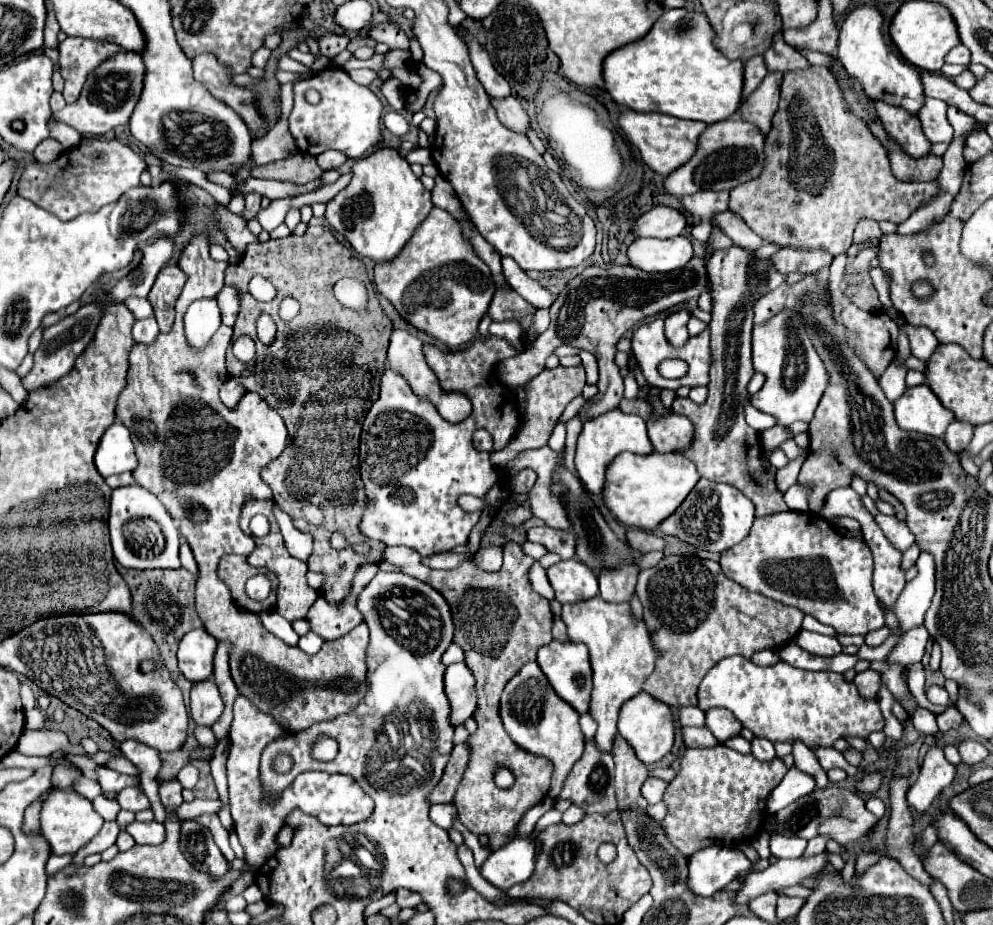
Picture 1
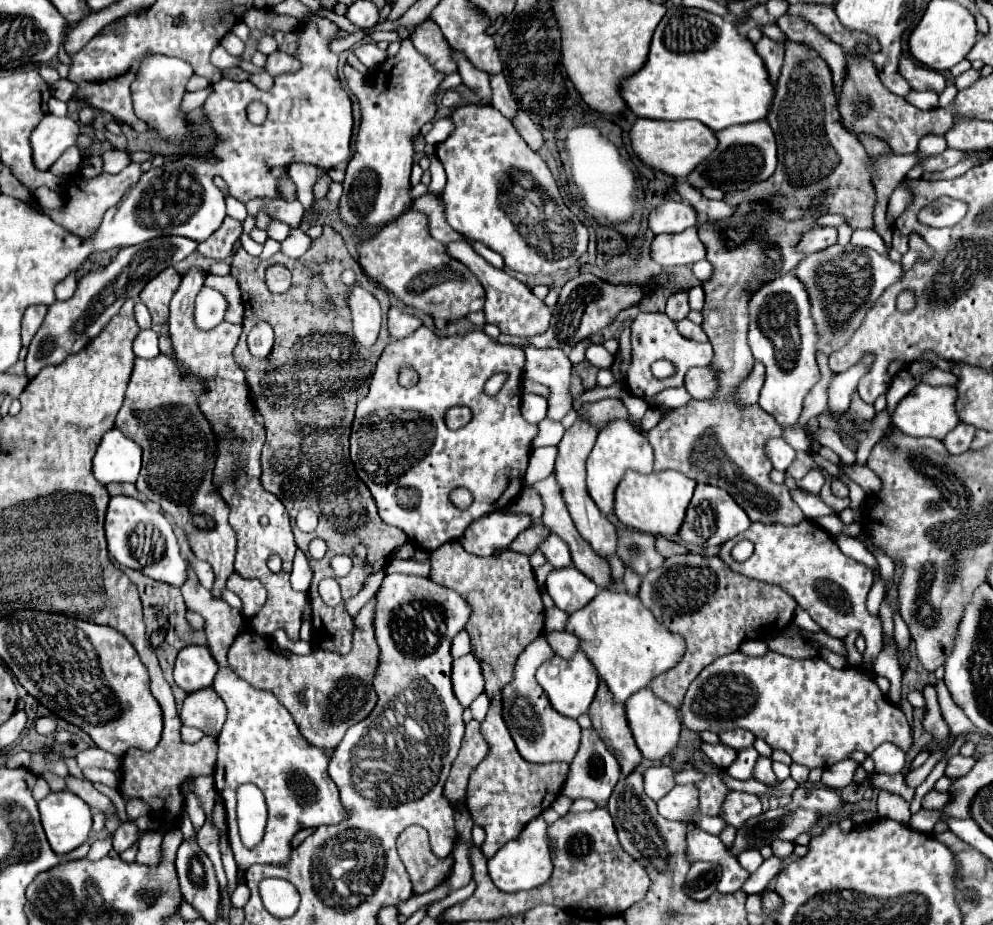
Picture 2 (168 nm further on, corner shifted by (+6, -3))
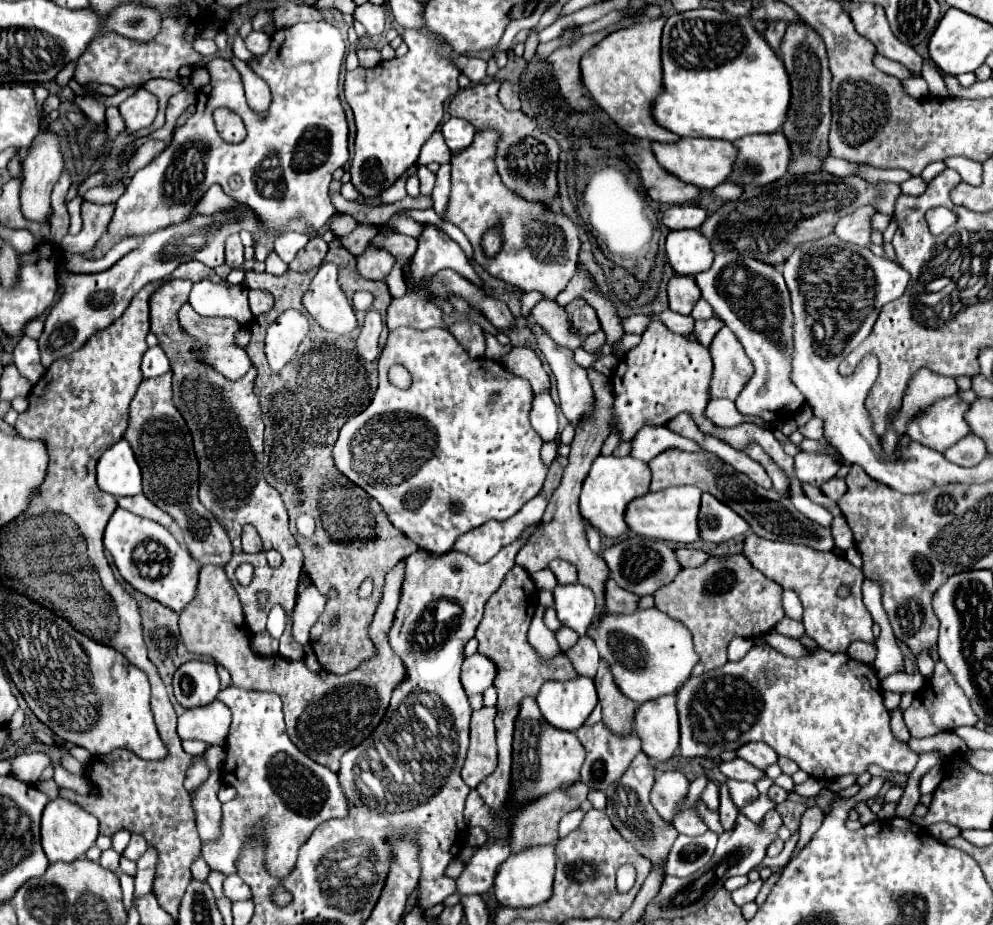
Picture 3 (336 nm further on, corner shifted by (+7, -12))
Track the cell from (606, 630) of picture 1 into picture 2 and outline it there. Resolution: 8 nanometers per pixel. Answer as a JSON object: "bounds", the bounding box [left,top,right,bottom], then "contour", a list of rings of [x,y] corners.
{"bounds":[565,588,685,702],"contour":[[[611,588],[599,590],[587,606],[569,614],[565,632],[579,638],[579,648],[595,666],[599,680],[613,694],[613,702],[625,702],[631,694],[649,686],[649,680],[673,668],[685,650],[683,638],[659,624],[637,596]]]}

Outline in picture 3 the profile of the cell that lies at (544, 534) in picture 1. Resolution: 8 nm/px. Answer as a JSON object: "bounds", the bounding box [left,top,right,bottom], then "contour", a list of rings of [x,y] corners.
{"bounds":[548,559,578,585],"contour":[[[554,559],[548,567],[552,569],[552,573],[556,575],[556,579],[558,579],[560,585],[568,585],[568,583],[576,583],[578,581],[576,567],[572,563],[564,561],[564,559]]]}

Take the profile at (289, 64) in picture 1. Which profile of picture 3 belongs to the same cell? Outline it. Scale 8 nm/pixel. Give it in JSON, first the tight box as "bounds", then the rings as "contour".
{"bounds":[232,35,254,61],"contour":[[[236,35],[236,37],[234,37],[232,51],[234,51],[234,55],[236,55],[238,59],[242,59],[242,61],[250,61],[250,59],[254,57],[254,55],[246,49],[246,45],[244,45],[244,41],[242,41],[242,37],[240,37],[240,35]]]}

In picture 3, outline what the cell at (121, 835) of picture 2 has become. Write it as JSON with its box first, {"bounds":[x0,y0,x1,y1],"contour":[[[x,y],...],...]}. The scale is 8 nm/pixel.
{"bounds":[122,835,148,861],"contour":[[[132,835],[128,847],[124,849],[122,855],[124,855],[126,859],[130,859],[130,861],[138,861],[138,857],[144,855],[146,849],[148,849],[148,847],[146,847],[146,841],[144,841],[140,835]]]}

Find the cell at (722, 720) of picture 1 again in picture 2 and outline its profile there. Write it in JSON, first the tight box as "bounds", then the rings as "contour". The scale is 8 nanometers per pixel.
{"bounds":[719,730,755,750],"contour":[[[725,730],[725,732],[719,732],[719,738],[723,744],[735,748],[735,750],[741,750],[741,748],[749,748],[753,746],[753,740],[755,736],[749,732],[749,730]]]}

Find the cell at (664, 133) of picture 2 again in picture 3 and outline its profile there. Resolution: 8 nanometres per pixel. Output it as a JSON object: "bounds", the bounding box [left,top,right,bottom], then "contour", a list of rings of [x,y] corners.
{"bounds":[652,137,736,189],"contour":[[[684,137],[678,143],[652,143],[652,151],[658,163],[682,179],[684,183],[692,183],[700,189],[714,189],[724,183],[732,173],[732,163],[736,161],[736,147],[722,139],[690,139]]]}

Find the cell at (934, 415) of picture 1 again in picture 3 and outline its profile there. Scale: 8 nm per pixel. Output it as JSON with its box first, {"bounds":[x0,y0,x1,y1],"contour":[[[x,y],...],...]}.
{"bounds":[908,395,970,453],"contour":[[[958,395],[940,399],[932,409],[912,419],[908,425],[908,435],[924,447],[944,453],[948,447],[958,443],[964,435],[970,433],[964,413],[970,409]]]}

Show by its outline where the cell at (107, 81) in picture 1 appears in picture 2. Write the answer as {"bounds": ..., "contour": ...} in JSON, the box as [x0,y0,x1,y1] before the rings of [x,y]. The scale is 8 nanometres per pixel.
{"bounds":[31,114,79,170],"contour":[[[47,114],[31,134],[33,160],[39,170],[49,170],[55,160],[75,144],[79,124],[71,118],[59,118]]]}

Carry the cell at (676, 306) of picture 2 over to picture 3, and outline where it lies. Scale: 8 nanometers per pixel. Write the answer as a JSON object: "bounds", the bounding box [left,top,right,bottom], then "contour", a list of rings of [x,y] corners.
{"bounds":[668,277,700,315],"contour":[[[672,277],[668,283],[668,303],[670,309],[680,315],[690,315],[692,307],[700,299],[700,287],[696,287],[694,277]]]}

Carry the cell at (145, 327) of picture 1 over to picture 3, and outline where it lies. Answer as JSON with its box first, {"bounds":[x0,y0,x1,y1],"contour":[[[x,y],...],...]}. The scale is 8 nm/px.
{"bounds":[142,347,170,379],"contour":[[[152,347],[144,353],[142,359],[142,373],[144,379],[152,379],[152,377],[160,377],[164,373],[170,371],[170,361],[166,357],[166,353],[162,351],[162,347]]]}

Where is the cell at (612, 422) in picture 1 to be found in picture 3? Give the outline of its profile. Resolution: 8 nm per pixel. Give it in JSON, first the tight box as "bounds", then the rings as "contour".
{"bounds":[580,457,650,537],"contour":[[[598,457],[582,485],[582,495],[580,495],[580,513],[582,517],[598,529],[606,537],[620,537],[628,531],[628,525],[624,521],[624,511],[628,503],[636,497],[642,497],[648,493],[650,487],[650,469],[644,461],[634,459],[634,457]]]}

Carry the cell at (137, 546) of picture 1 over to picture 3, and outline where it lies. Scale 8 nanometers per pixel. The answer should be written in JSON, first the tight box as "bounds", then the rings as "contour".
{"bounds":[104,507,198,615],"contour":[[[118,507],[104,531],[104,547],[112,553],[114,563],[126,583],[130,583],[136,591],[158,599],[158,603],[172,609],[174,613],[180,615],[184,607],[196,597],[198,563],[192,559],[188,549],[184,549],[160,523]]]}

